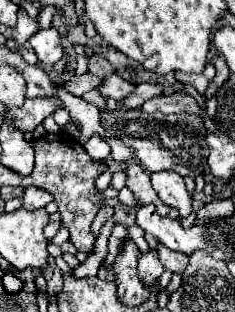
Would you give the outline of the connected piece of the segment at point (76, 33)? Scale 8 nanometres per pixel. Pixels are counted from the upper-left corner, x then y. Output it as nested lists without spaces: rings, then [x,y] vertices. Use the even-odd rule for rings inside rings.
[[[76,24],[68,30],[66,38],[72,42],[72,44],[80,44],[80,46],[86,46],[88,44],[88,38],[84,34],[84,24]]]

